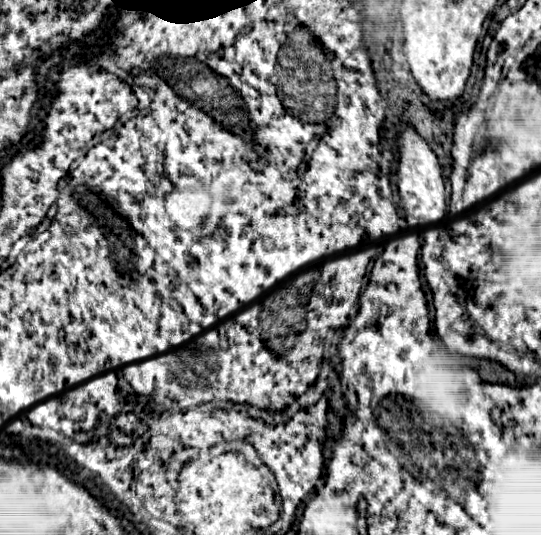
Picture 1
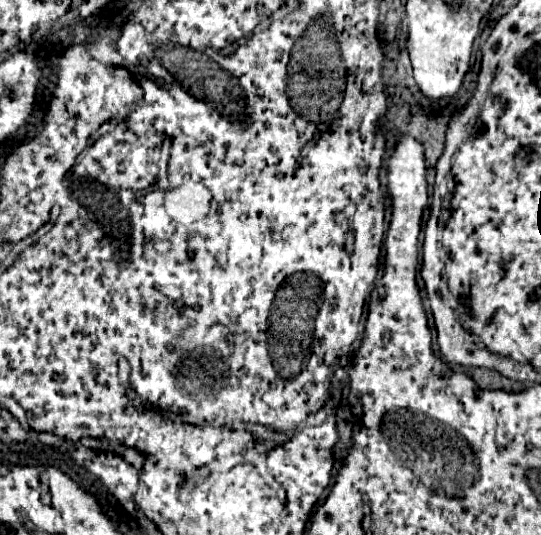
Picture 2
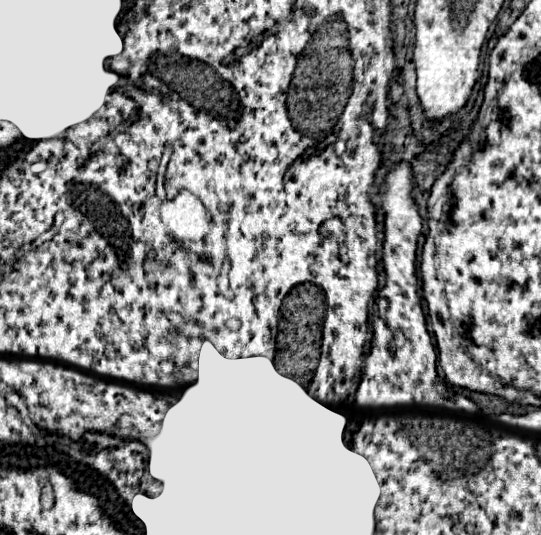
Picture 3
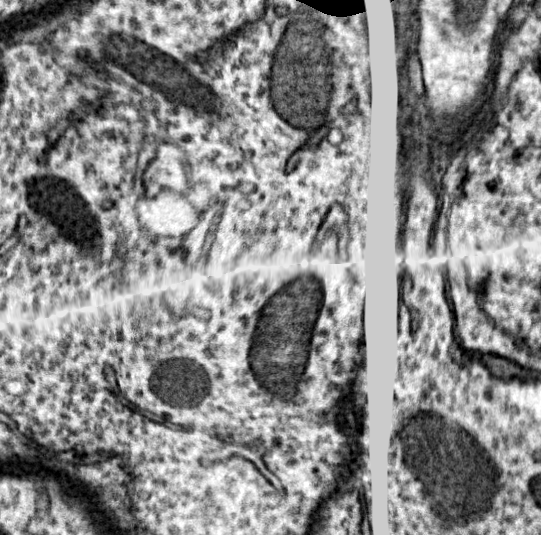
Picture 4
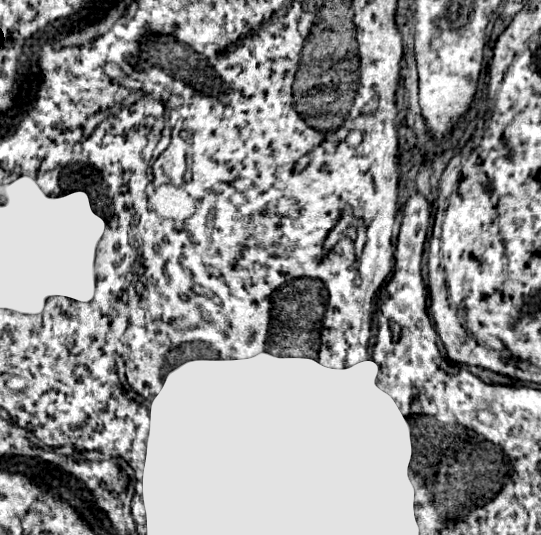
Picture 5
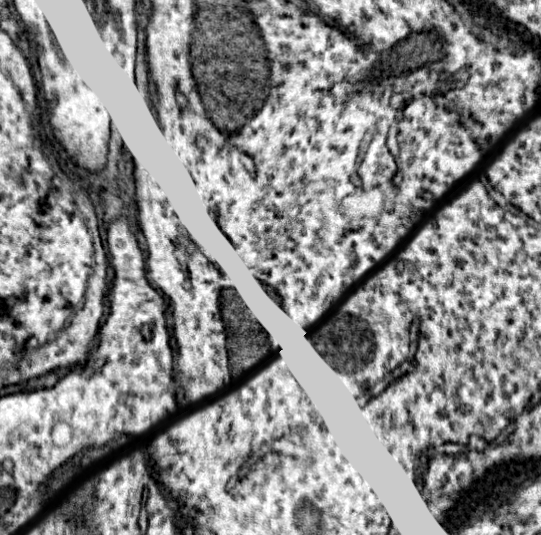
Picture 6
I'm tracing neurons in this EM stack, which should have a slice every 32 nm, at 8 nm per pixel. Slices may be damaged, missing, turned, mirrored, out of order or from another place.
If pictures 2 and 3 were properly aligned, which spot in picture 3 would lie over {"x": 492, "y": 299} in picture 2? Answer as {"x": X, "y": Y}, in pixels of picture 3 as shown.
{"x": 493, "y": 329}

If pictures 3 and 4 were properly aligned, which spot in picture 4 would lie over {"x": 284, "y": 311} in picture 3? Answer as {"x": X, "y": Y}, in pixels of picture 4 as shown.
{"x": 267, "y": 308}

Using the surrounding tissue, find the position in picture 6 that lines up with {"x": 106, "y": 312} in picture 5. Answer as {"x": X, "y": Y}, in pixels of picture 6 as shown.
{"x": 422, "y": 277}

